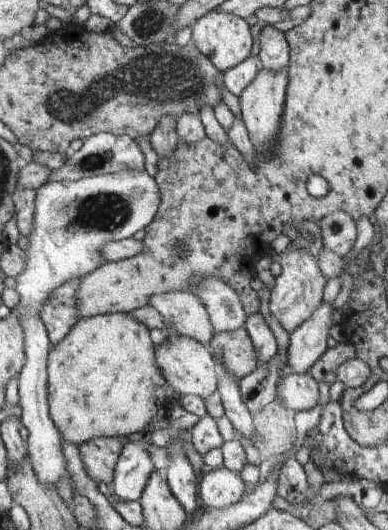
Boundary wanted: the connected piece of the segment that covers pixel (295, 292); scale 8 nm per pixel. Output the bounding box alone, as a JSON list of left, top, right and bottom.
[268,249,325,334]

